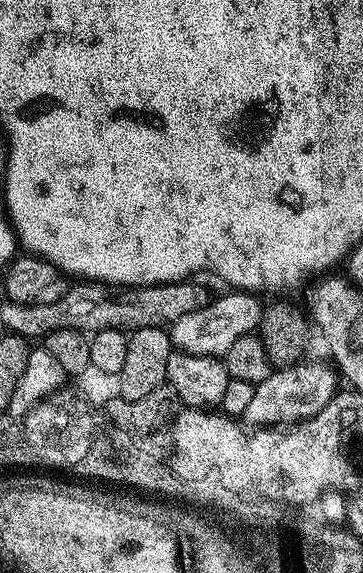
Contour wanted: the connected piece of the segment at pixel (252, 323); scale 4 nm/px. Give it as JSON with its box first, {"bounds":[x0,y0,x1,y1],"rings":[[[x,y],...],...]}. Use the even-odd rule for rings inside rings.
{"bounds":[168,292,263,356],"rings":[[[226,292],[223,298],[215,297],[200,312],[188,312],[168,327],[171,343],[177,349],[196,356],[225,356],[228,348],[240,340],[240,336],[253,334],[261,327],[263,303],[258,303],[253,293]]]}

